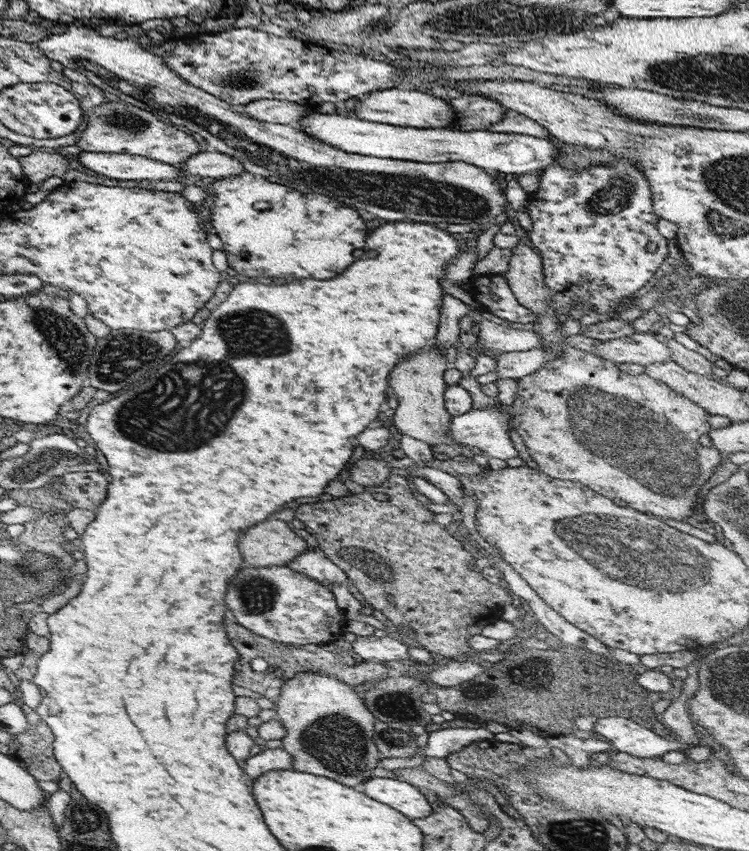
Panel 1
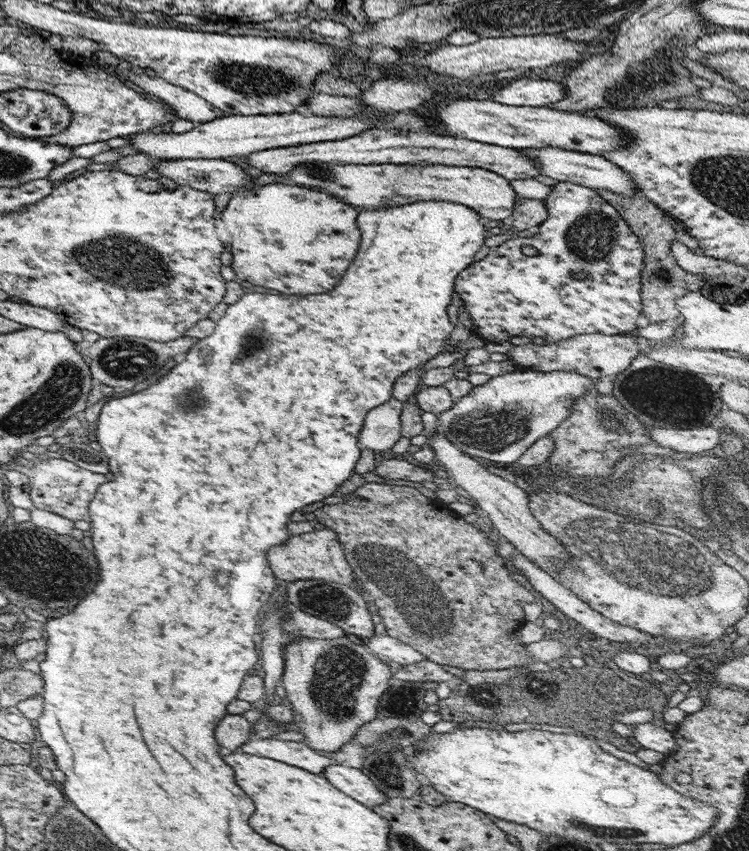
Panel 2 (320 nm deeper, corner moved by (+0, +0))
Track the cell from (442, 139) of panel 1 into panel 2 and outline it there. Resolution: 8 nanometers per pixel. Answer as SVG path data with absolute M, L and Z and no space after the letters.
M550 146L545 148L521 148L520 151L526 157L529 157L536 164L536 167L540 168L540 174L554 178L558 182L570 182L571 184L577 184L593 190L602 188L615 193L621 199L632 196L634 190L640 192L629 174L615 166L612 162L609 162L601 154L585 154L584 152L551 148Z

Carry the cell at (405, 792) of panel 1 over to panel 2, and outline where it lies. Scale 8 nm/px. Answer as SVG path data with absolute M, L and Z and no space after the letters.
M335 763L326 766L320 775L325 777L333 788L341 790L343 794L351 796L353 800L361 802L363 806L377 806L387 800L386 796L360 769Z

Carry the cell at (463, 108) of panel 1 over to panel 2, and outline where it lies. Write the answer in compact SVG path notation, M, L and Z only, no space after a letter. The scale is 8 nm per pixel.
M524 76L496 91L490 94L489 100L509 106L543 107L566 95L565 85L549 79L531 80Z

